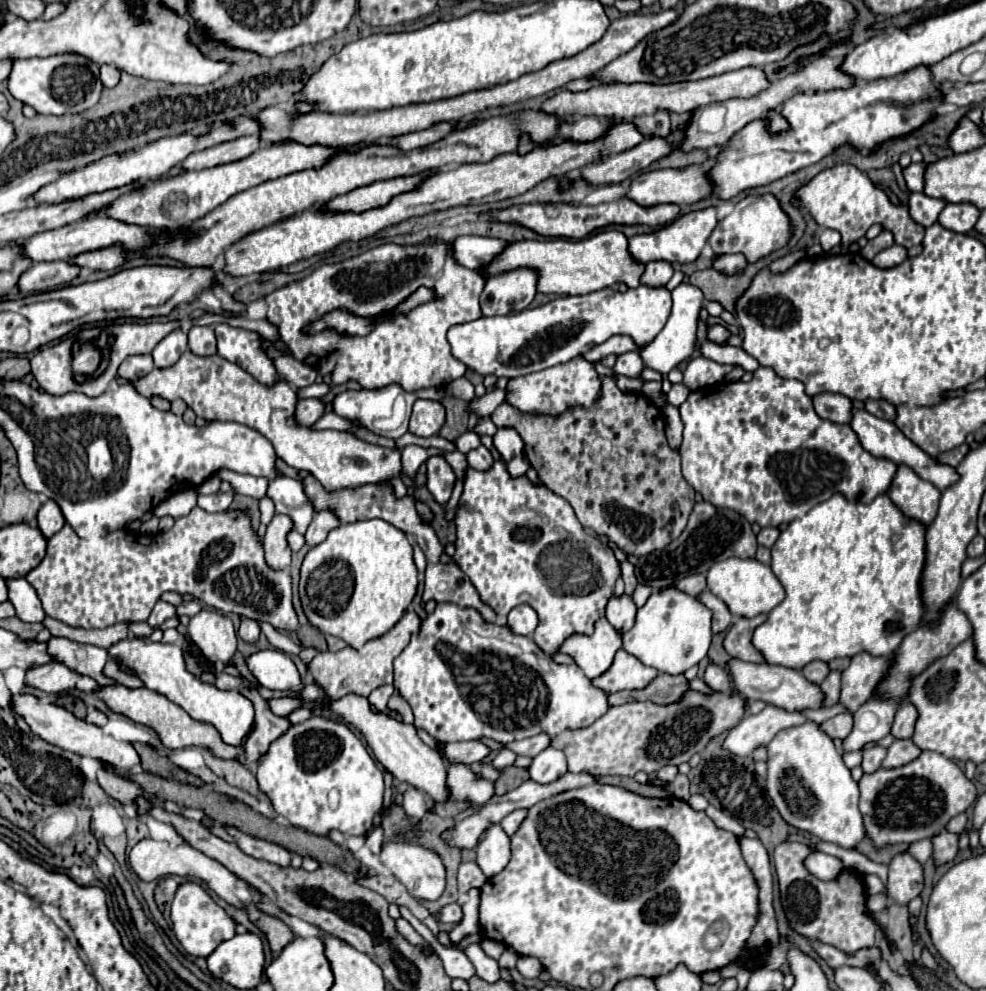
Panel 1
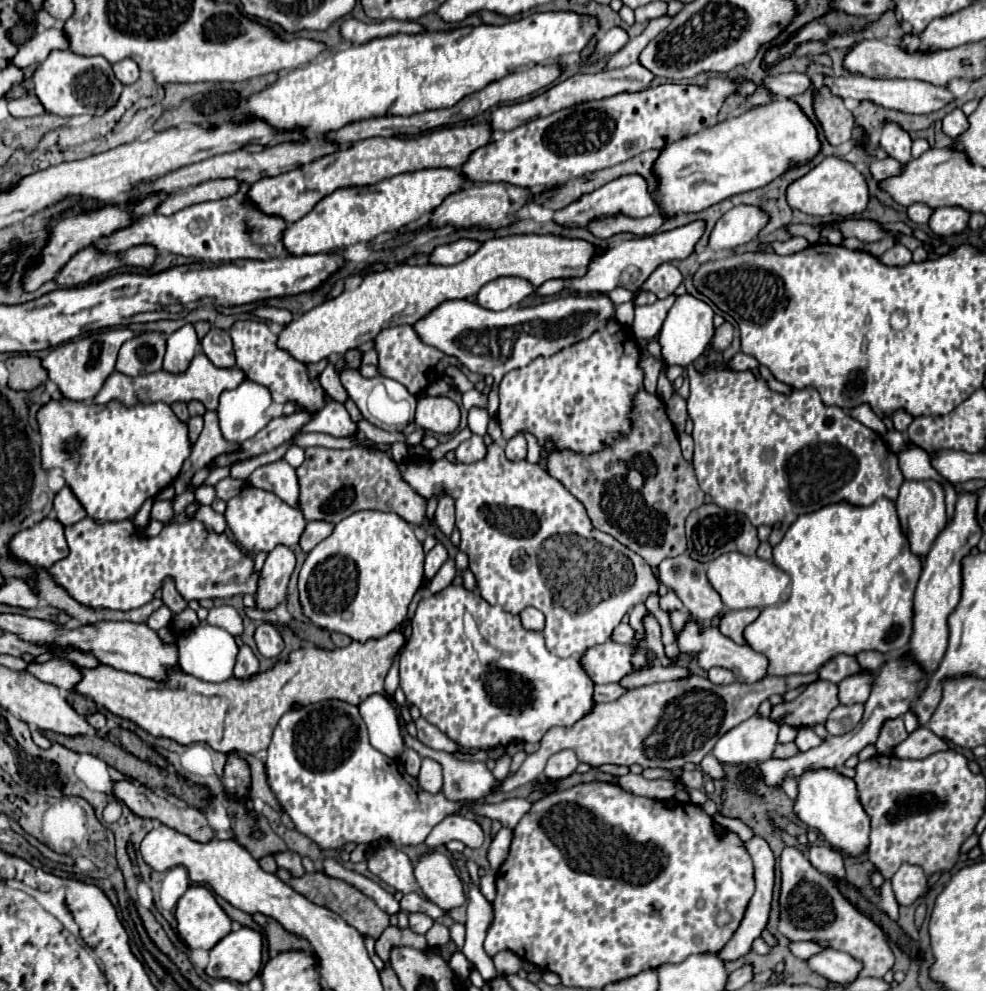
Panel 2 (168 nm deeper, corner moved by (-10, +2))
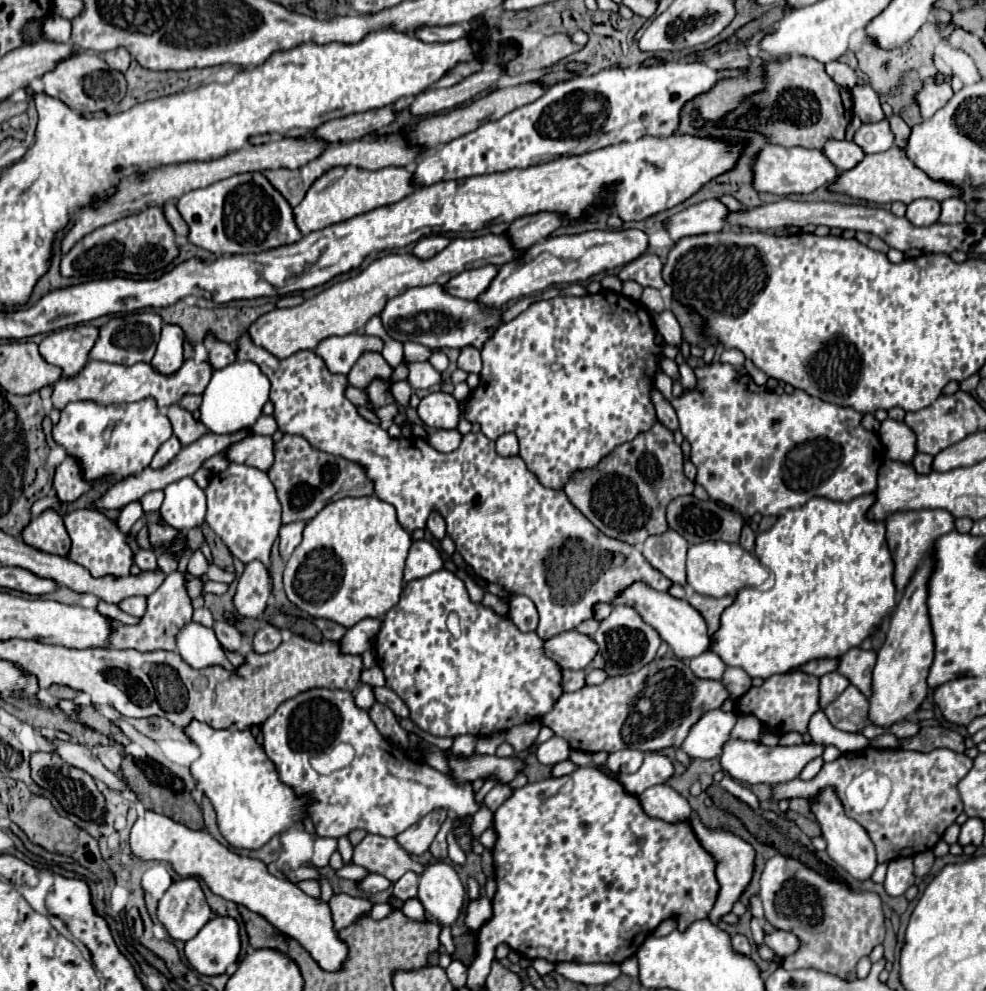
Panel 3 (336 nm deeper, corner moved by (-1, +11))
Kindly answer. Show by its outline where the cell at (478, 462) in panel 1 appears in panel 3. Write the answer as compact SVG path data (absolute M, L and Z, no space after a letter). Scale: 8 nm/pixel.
M440 429L440 431L432 431L428 435L428 443L442 453L456 451L460 441L462 441L462 435L458 429Z

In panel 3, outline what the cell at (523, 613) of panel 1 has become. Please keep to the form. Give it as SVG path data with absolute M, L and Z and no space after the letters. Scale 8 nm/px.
M518 595L518 599L510 601L508 617L520 631L534 631L534 627L538 625L538 611L534 603L526 599L526 595Z

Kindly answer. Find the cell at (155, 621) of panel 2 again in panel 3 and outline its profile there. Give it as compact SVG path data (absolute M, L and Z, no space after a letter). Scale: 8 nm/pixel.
M130 597L118 605L124 613L132 617L142 617L146 613L146 597Z

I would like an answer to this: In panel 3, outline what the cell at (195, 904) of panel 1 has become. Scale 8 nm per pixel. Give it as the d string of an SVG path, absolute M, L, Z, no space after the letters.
M194 877L180 879L158 903L158 921L172 939L190 941L212 919L212 909Z

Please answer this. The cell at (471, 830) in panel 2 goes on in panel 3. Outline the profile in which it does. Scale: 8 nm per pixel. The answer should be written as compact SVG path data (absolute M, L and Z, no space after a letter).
M434 809L430 811L426 817L422 817L418 823L414 823L412 827L408 827L404 833L400 833L396 837L396 841L414 855L420 855L424 851L428 851L430 843L434 841L440 825L446 819L446 809Z

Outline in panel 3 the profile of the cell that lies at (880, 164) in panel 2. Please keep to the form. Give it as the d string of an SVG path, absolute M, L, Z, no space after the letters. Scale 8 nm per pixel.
M830 141L824 147L824 155L838 167L838 171L848 171L854 169L864 157L866 153L852 141Z

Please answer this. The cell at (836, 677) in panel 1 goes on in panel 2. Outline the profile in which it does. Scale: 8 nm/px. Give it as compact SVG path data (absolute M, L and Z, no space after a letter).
M819 680L809 684L795 700L781 702L771 708L769 718L777 724L787 722L793 728L825 724L829 712L839 704L837 700L837 684L827 680Z

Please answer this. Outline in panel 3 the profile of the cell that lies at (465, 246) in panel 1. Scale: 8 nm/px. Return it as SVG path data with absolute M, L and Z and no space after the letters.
M444 235L422 237L422 239L416 243L416 247L414 247L414 255L416 255L418 259L430 259L430 257L434 257L438 251L446 249L448 243L450 243L450 239L444 237Z

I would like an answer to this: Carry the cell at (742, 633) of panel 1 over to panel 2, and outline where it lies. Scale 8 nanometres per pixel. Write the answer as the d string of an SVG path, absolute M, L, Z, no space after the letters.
M743 608L743 610L729 610L719 616L719 630L727 638L731 638L737 644L745 644L743 630L747 624L751 624L759 616L759 608Z

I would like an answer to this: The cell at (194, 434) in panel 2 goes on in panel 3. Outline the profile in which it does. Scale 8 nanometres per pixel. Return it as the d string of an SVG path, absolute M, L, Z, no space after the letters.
M172 435L172 437L158 449L158 455L154 455L150 467L152 467L152 469L160 469L160 467L164 467L166 463L170 463L170 459L174 459L174 457L180 453L180 449L182 449L182 445L180 445L178 437Z

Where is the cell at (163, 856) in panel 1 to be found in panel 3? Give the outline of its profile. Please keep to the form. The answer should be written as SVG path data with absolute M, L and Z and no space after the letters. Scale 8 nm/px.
M146 811L132 827L130 849L144 861L168 861L178 875L204 879L212 893L266 917L268 923L272 923L278 931L298 941L324 971L334 973L344 967L348 945L334 929L330 905L322 899L306 895L292 881L274 877L262 861L234 853L228 845L222 845L218 839L214 839L208 829L194 831L166 815Z

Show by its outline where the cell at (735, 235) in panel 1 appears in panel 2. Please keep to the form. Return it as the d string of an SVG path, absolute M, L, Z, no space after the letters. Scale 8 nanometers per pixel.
M735 206L717 220L707 246L713 250L733 250L753 240L765 222L767 214L763 214L757 206Z

